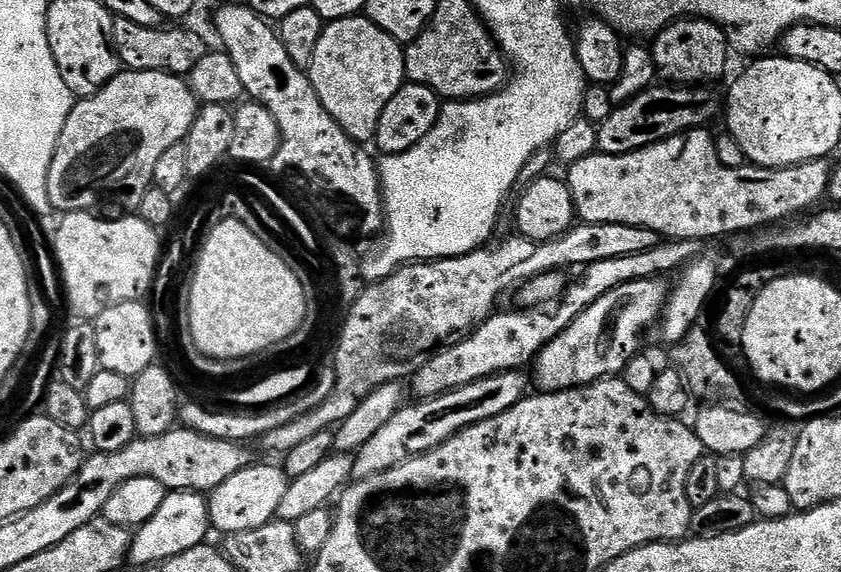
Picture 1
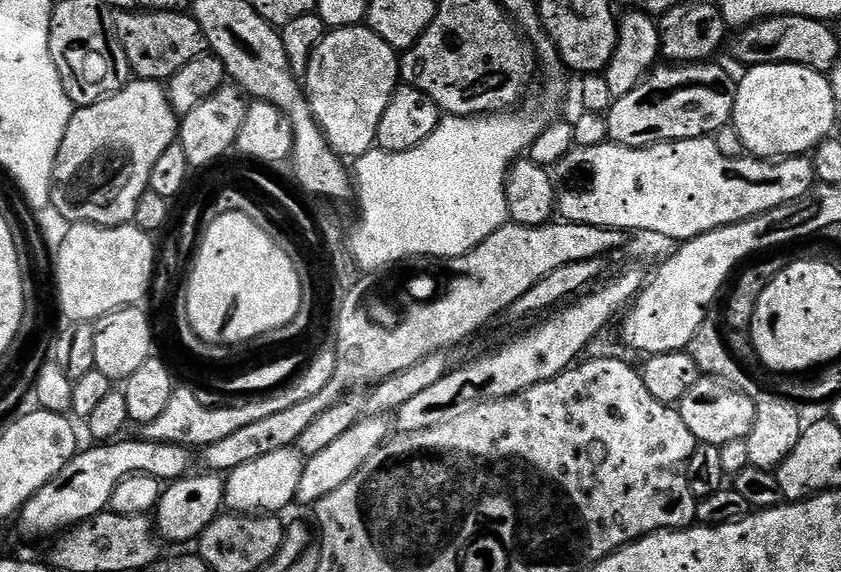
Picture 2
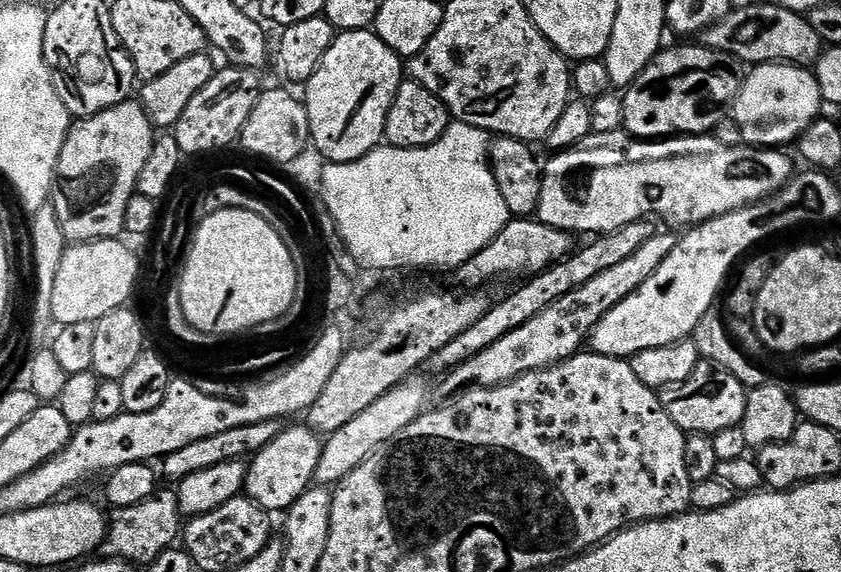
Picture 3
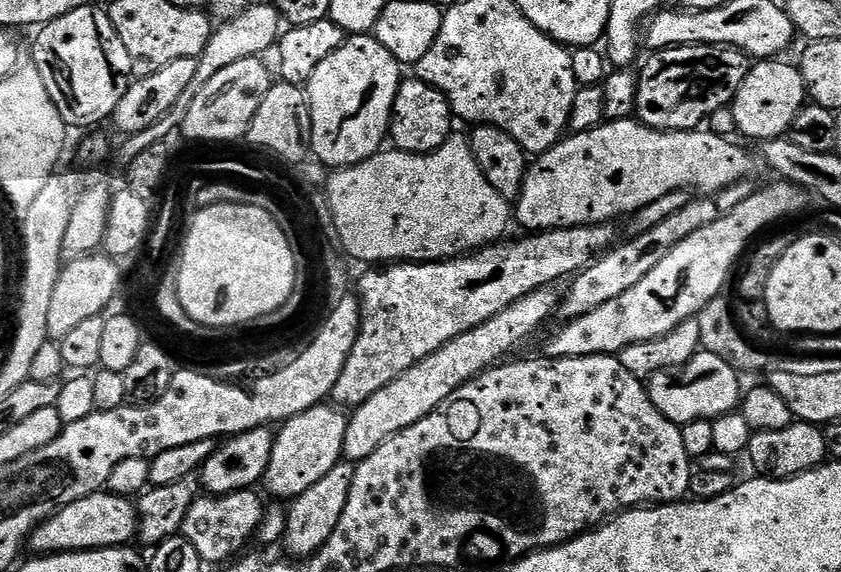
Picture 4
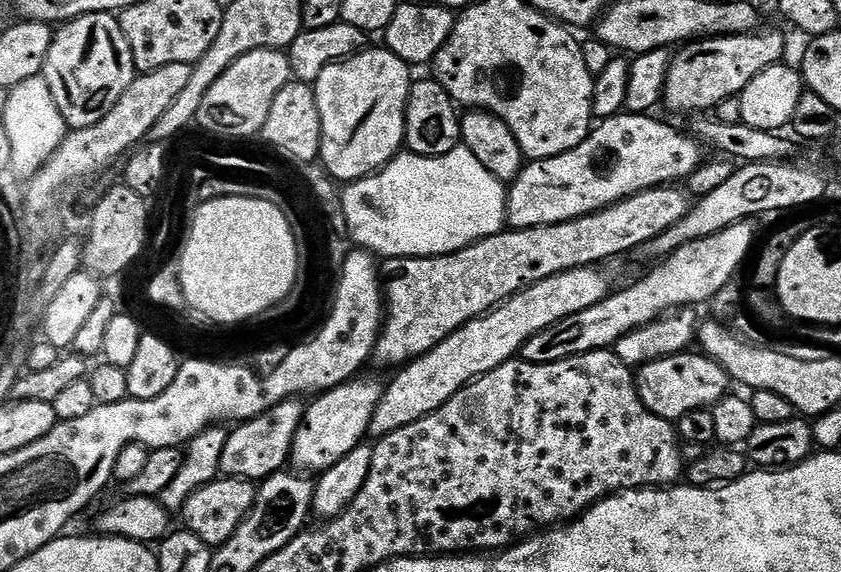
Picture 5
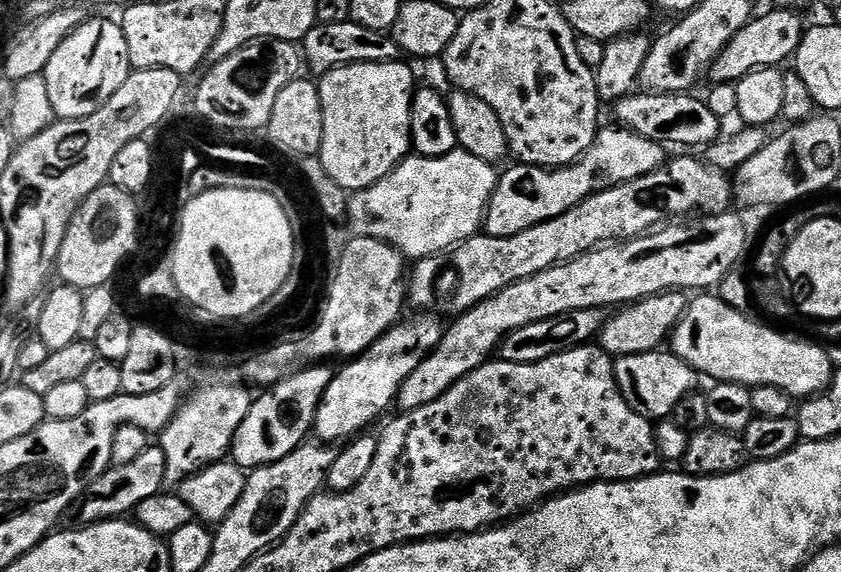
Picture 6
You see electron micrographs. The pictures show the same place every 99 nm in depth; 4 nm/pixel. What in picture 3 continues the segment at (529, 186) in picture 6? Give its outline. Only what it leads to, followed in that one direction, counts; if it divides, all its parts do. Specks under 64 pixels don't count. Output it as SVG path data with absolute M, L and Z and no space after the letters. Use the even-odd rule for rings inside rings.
M621 130L619 132L611 132L610 134L593 134L586 137L582 142L578 142L573 148L567 148L564 152L557 152L551 158L552 161L543 165L542 171L542 194L538 202L538 210L536 216L546 226L554 226L563 232L579 234L579 232L592 232L591 234L603 234L605 232L613 232L622 226L630 226L630 222L638 222L639 220L647 220L649 217L665 220L665 225L675 226L680 230L687 230L697 224L704 224L707 220L713 220L719 216L730 214L739 208L745 208L747 204L757 204L759 200L764 200L767 196L773 196L780 188L785 188L788 181L794 175L792 169L792 160L787 156L787 151L777 150L776 148L761 148L759 146L722 146L722 142L715 140L710 134L701 134L698 136L674 136L671 138L661 138L655 142L647 140L638 140L635 136L628 135L627 132Z

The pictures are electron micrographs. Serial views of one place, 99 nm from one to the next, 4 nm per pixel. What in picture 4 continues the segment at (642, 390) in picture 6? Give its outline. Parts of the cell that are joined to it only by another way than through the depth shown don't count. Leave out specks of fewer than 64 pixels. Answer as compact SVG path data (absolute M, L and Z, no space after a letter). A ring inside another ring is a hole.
M701 350L684 368L662 370L651 376L646 387L650 402L658 406L660 413L670 418L670 422L683 426L695 420L717 420L722 414L737 411L742 399L740 380L741 373L732 368L730 362L718 358L718 354Z

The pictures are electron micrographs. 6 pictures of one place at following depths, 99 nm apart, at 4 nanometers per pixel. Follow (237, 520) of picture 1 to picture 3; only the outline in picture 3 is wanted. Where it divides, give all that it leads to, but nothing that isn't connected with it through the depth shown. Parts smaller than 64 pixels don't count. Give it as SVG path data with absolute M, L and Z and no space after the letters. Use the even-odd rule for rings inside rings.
M307 426L285 427L261 452L251 457L244 492L254 502L268 509L269 513L283 513L302 493L313 487L318 470L322 440Z

